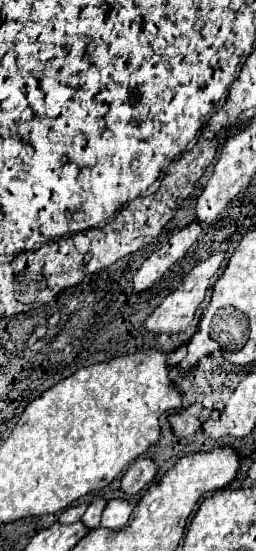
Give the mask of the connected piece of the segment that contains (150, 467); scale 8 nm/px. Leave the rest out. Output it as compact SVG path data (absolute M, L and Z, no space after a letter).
M137 458L125 472L125 476L121 478L121 490L127 494L137 494L139 490L143 490L145 486L151 484L151 480L157 474L157 466L155 460L151 458Z

